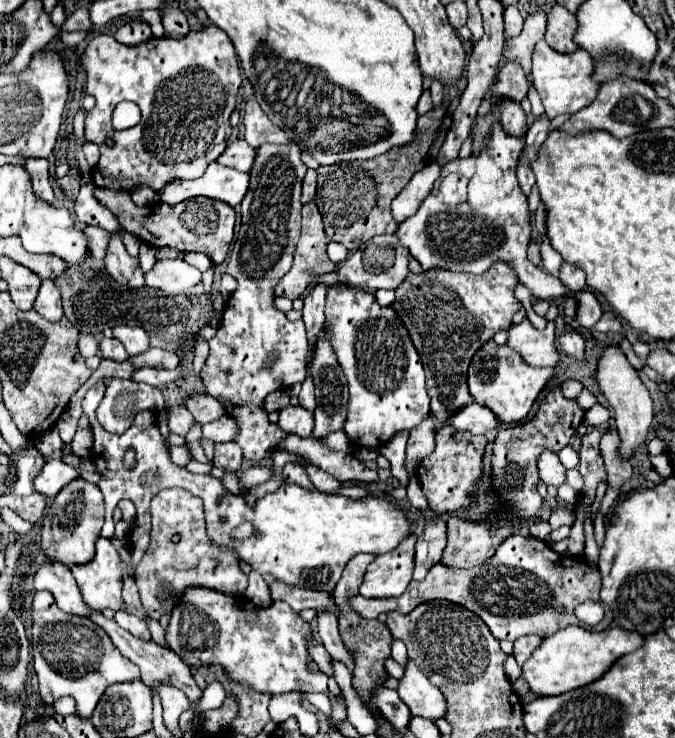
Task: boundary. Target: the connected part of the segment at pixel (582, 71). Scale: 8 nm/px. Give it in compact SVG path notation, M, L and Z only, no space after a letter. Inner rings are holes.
M539 41L535 45L533 85L535 85L537 93L541 95L543 107L547 111L545 115L549 119L555 119L561 113L577 113L579 109L583 109L595 101L595 95L601 85L595 83L595 79L591 79L593 67L595 67L595 61L591 59L589 51L577 49L575 53L557 53L545 41Z

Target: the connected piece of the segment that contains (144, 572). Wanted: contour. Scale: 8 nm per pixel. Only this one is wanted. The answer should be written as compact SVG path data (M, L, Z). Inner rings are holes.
M163 489L151 501L151 519L151 541L137 565L135 583L139 587L141 603L153 619L171 611L181 593L193 585L217 589L227 595L245 595L247 575L239 567L239 555L235 555L235 551L227 551L227 547L215 547L215 543L207 539L203 503L199 497L183 489ZM173 535L181 535L181 541L173 543Z

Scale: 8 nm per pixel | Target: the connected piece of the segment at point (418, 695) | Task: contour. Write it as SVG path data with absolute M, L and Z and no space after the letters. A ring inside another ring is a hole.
M409 661L409 665L405 667L405 677L399 681L397 691L413 715L435 721L445 717L447 713L443 693L415 667L413 661Z

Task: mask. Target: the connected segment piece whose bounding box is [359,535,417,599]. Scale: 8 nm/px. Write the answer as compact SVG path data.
M411 535L395 551L389 551L387 555L377 555L365 571L359 593L367 599L399 597L411 581L415 541L417 537Z

